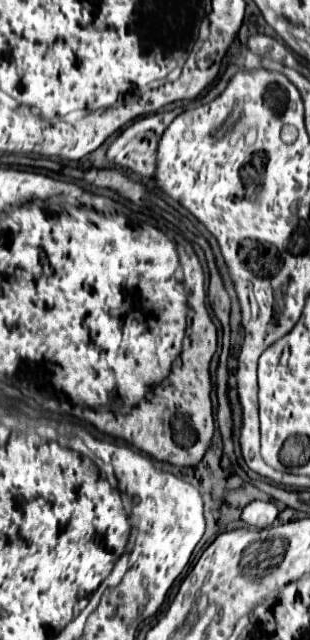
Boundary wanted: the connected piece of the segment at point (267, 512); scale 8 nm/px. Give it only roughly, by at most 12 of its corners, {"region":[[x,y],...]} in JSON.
{"region":[[255,500],[241,520],[257,530],[269,528],[279,514],[273,502]]}

